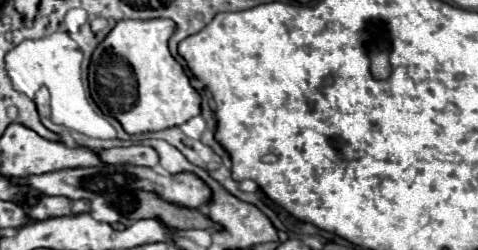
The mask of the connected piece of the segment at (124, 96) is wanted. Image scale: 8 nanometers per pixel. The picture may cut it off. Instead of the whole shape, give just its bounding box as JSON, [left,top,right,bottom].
[89,18,201,134]

